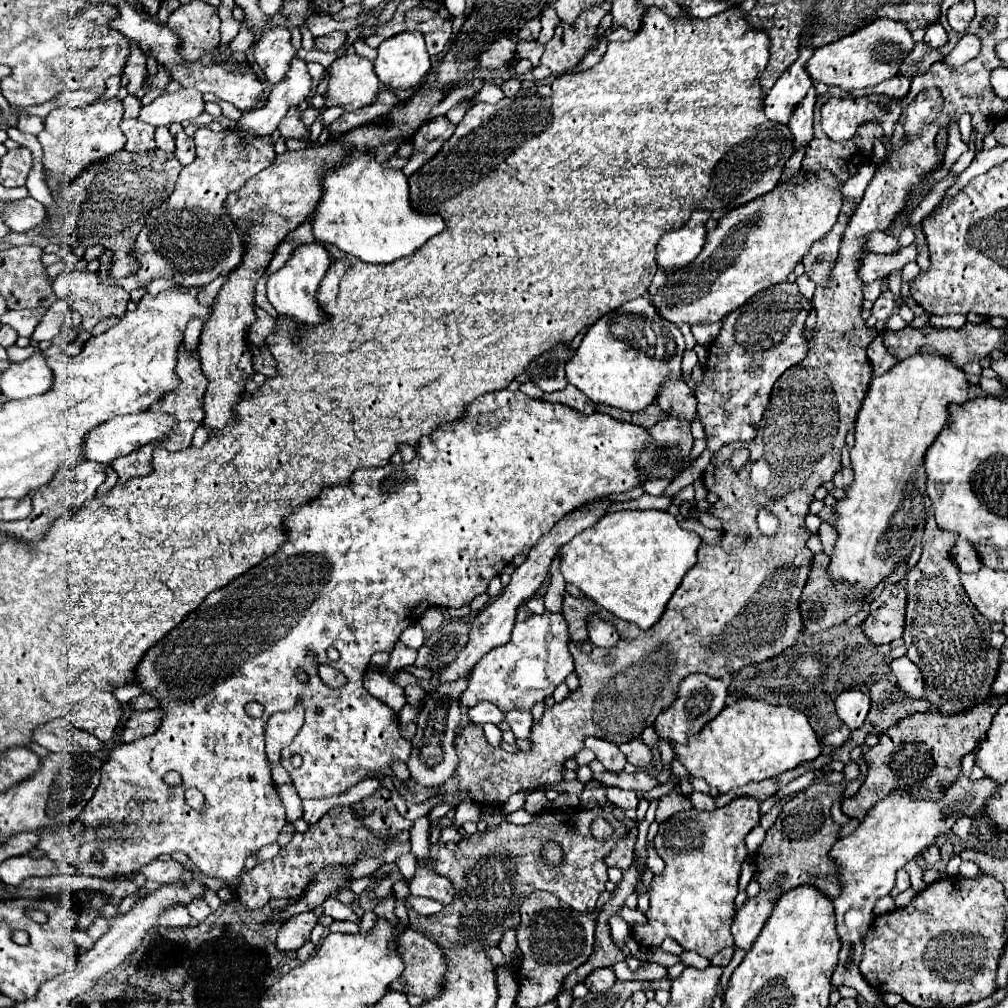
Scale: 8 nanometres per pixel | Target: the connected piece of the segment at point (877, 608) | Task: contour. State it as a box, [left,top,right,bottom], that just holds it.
[860,584,906,644]

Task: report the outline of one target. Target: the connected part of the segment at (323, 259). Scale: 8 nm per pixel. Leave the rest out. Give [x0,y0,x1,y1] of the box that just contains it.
[266,242,330,326]

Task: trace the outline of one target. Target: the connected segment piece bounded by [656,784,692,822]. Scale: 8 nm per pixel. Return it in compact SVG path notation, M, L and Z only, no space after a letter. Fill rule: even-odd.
M676 784L674 790L666 796L658 798L658 810L656 810L656 822L664 822L666 818L674 816L680 810L688 810L692 804L690 800L680 792L680 786Z

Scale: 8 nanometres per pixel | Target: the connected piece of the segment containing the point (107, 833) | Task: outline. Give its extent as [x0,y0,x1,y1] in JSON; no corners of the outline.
[38,390,650,882]

